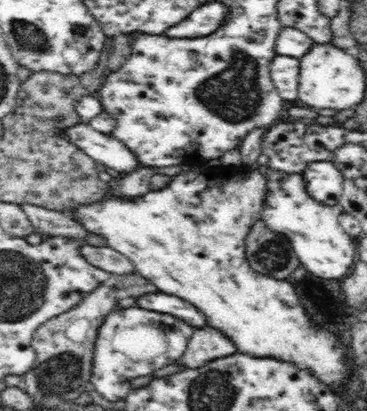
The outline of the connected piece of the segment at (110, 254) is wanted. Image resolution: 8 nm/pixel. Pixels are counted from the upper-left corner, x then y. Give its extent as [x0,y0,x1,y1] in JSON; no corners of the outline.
[79,243,135,276]

